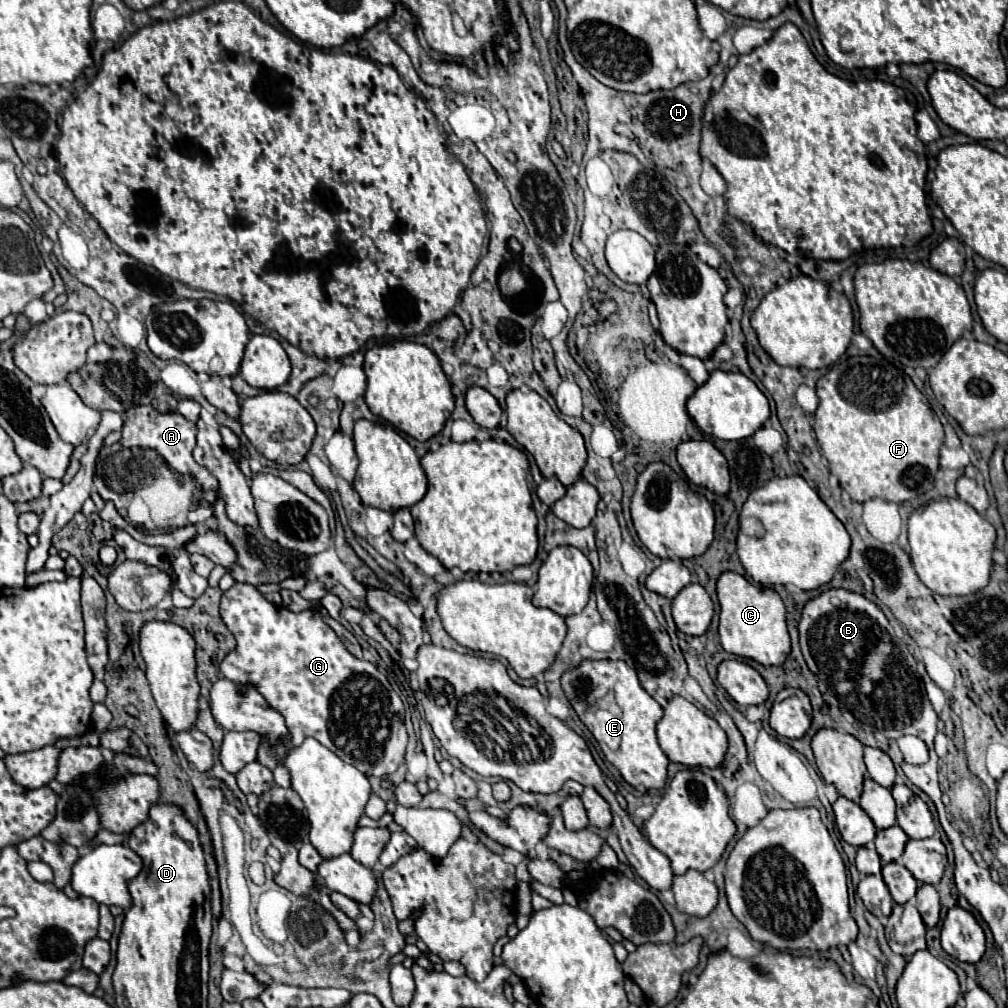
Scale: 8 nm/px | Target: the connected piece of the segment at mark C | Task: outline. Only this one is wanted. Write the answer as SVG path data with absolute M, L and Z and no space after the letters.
M722 573L718 579L720 601L720 643L724 651L748 657L764 667L782 665L790 653L786 609L780 595L770 587L754 587L738 573Z

